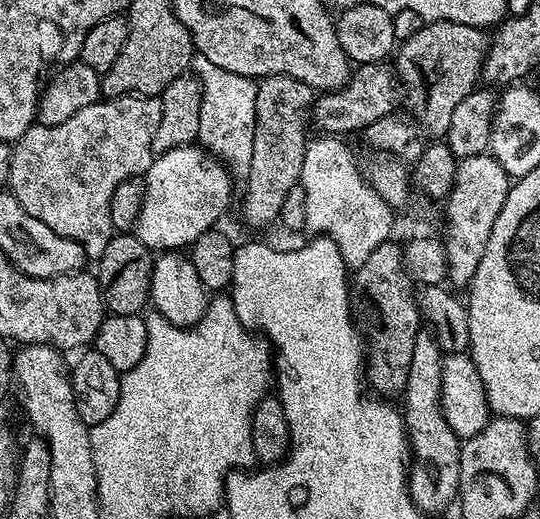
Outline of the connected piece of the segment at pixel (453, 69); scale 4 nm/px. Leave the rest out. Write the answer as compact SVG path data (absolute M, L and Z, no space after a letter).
M434 21L425 22L418 33L397 46L394 70L402 88L403 102L408 102L412 110L411 118L429 136L447 136L456 106L477 90L489 42L489 36L474 25L458 25L458 21Z

